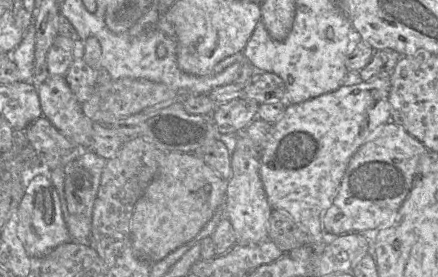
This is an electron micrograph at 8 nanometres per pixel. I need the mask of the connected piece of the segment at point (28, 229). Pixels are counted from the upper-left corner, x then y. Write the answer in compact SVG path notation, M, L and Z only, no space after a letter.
M47 172L38 173L26 181L25 193L19 205L18 216L18 235L32 258L43 258L57 246L71 241L63 218L58 192Z

